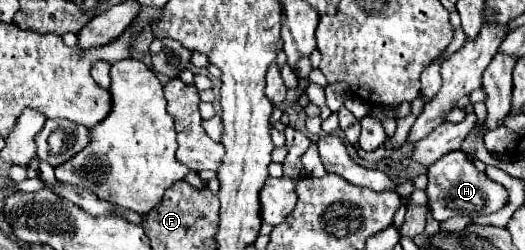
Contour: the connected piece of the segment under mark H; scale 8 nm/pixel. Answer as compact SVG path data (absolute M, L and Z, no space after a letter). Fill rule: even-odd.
M461 150L445 154L441 160L428 167L427 175L429 182L425 192L431 200L433 218L437 222L445 222L447 218L453 218L453 216L475 218L481 214L493 214L501 210L509 200L507 188L491 180L485 172L479 172Z

